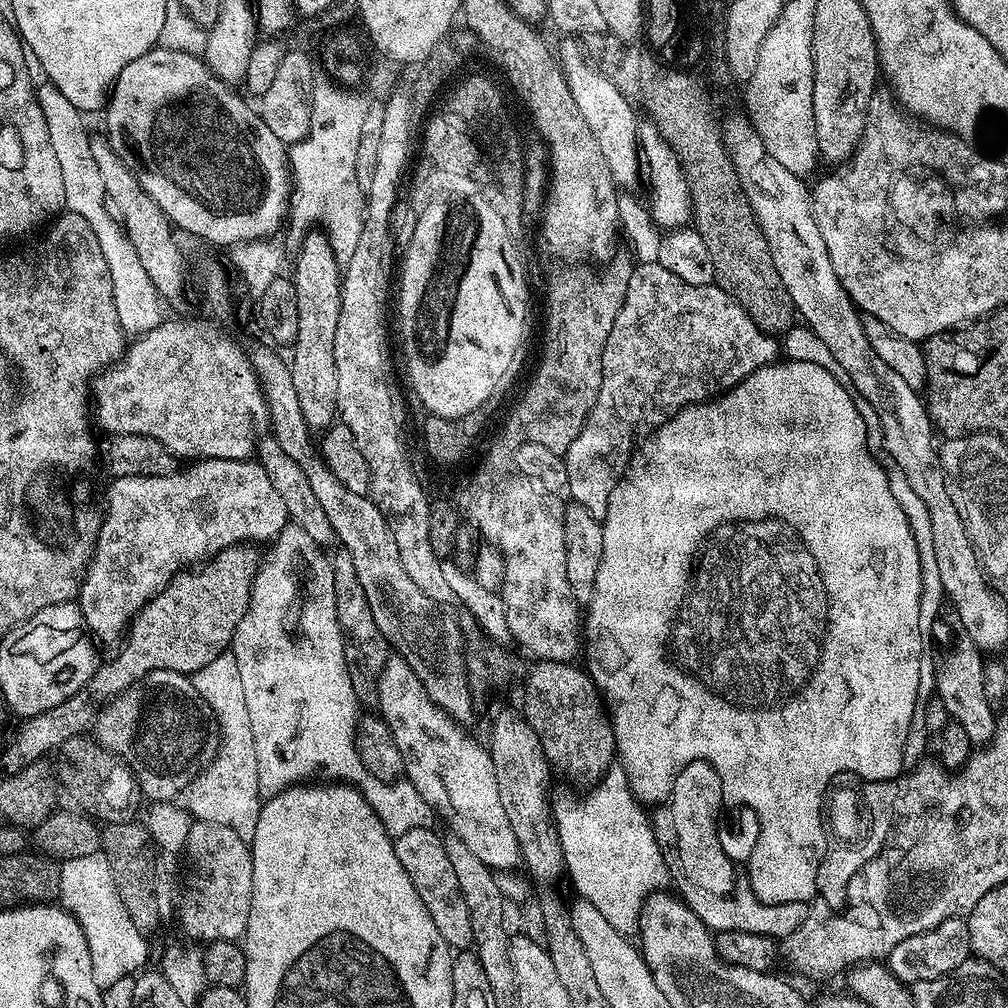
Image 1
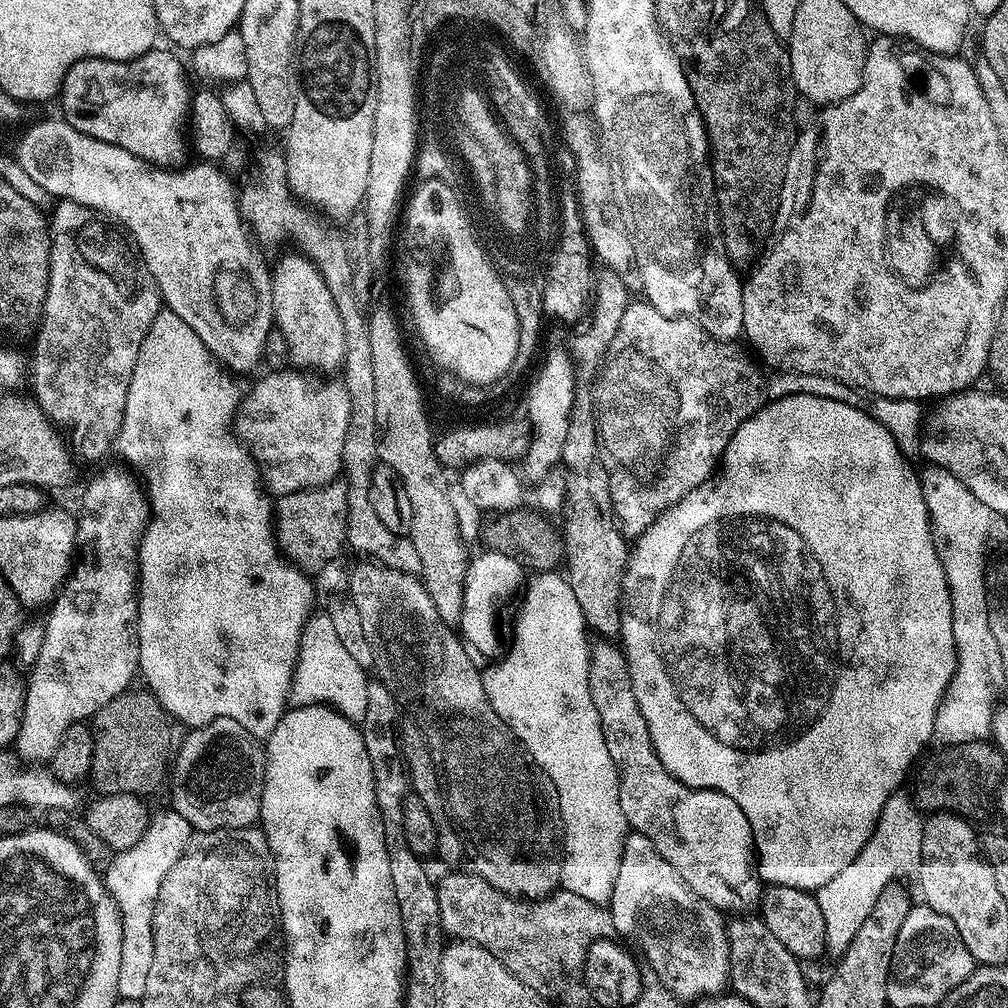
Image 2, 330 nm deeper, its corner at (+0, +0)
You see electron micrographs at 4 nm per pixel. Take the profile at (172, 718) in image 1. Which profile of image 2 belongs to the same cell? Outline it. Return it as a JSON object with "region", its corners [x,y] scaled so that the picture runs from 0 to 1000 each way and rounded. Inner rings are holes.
{"region":[[[213,714],[199,722],[193,722],[186,727],[187,731],[183,735],[178,735],[177,745],[173,750],[173,757],[169,762],[169,778],[171,774],[171,798],[170,805],[181,808],[181,812],[185,812],[185,815],[188,815],[188,819],[194,825],[215,825],[221,821],[248,821],[251,820],[258,813],[258,805],[260,804],[260,784],[262,783],[262,760],[264,757],[264,746],[260,741],[259,735],[253,730],[249,730],[240,720],[236,720],[236,716],[231,714]]]}

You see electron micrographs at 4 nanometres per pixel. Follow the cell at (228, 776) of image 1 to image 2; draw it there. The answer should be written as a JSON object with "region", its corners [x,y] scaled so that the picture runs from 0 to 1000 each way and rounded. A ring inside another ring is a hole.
{"region":[[[164,804],[150,811],[147,823],[131,841],[112,848],[109,863],[101,872],[117,899],[121,913],[121,962],[117,962],[116,989],[120,993],[138,994],[145,986],[145,973],[149,967],[149,954],[153,954],[151,941],[151,912],[155,906],[158,884],[161,883],[163,869],[169,867],[173,855],[183,845],[192,822],[181,808]]]}

